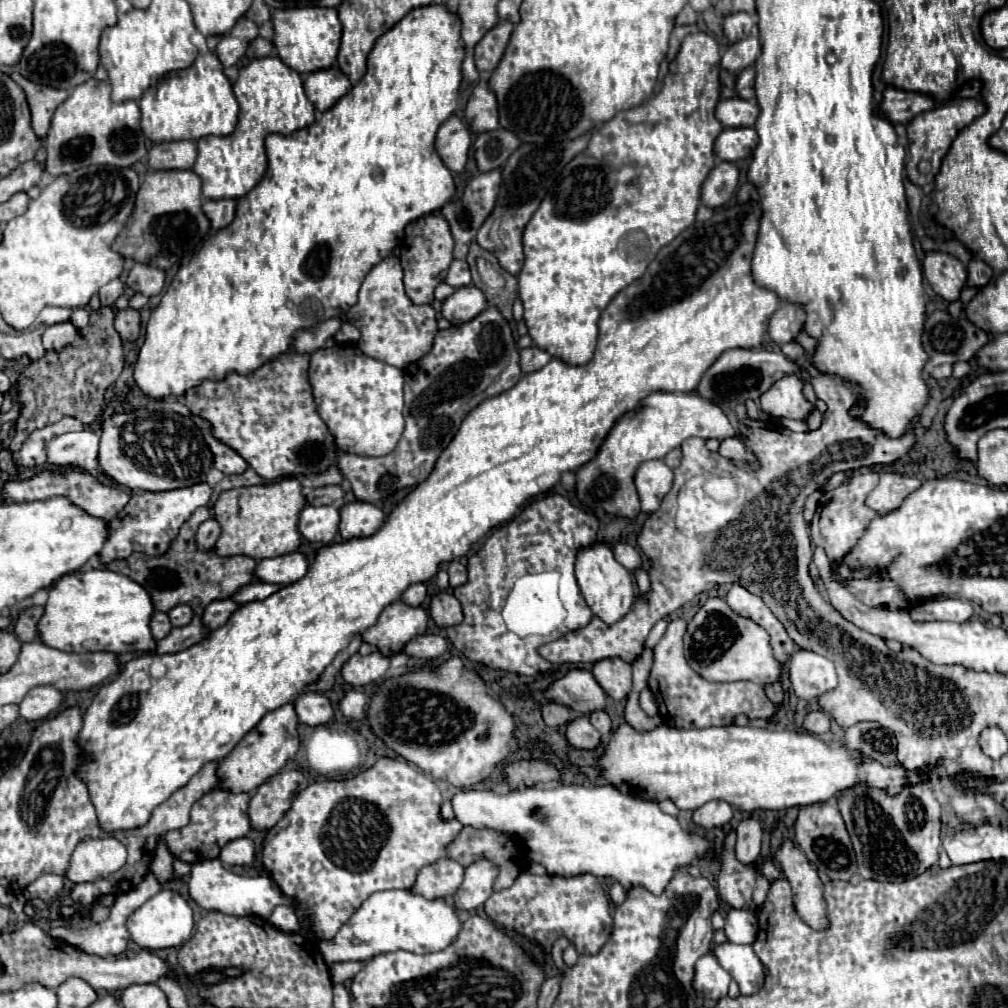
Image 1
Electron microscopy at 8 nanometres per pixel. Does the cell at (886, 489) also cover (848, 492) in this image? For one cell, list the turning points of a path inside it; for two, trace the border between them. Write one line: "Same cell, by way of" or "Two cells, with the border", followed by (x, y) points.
Two cells, with the border (878, 514), (870, 510), (870, 507), (865, 505), (865, 501), (866, 496), (877, 486), (879, 474)

